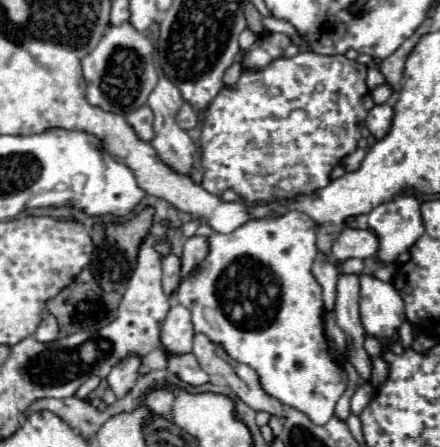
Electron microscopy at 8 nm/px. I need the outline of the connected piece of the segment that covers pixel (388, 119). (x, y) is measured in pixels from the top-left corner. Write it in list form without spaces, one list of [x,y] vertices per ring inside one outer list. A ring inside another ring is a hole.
[[[381,104],[369,112],[365,126],[371,130],[375,140],[381,140],[385,138],[385,132],[389,132],[391,122],[393,122],[393,108],[387,104]]]

